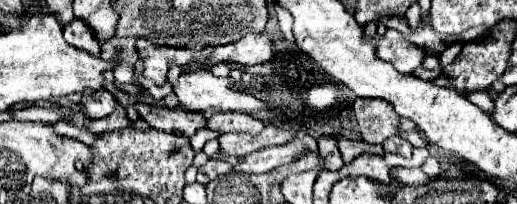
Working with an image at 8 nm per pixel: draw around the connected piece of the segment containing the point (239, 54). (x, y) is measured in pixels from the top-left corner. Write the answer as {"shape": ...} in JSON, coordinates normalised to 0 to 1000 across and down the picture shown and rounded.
{"shape":[[[480,157],[468,196],[456,216],[437,216],[437,225],[418,225],[406,265],[406,284],[395,304],[395,333],[410,333],[426,304],[453,304],[468,324],[491,324],[491,314],[511,314],[526,294],[526,206],[515,157],[507,167],[487,167]]]}

